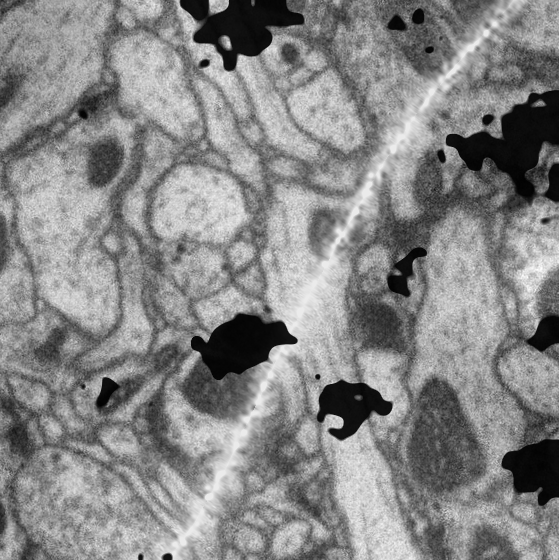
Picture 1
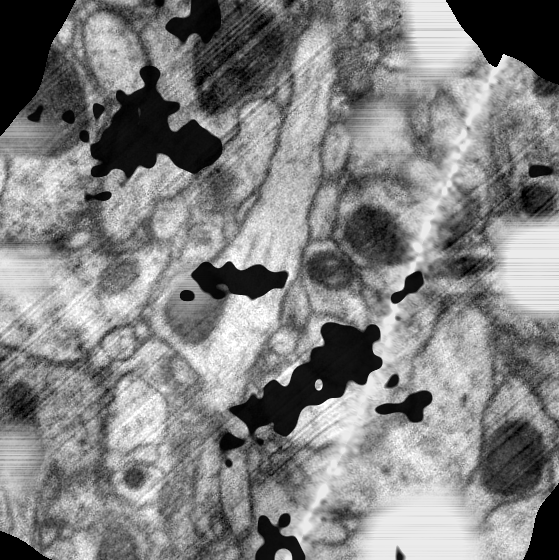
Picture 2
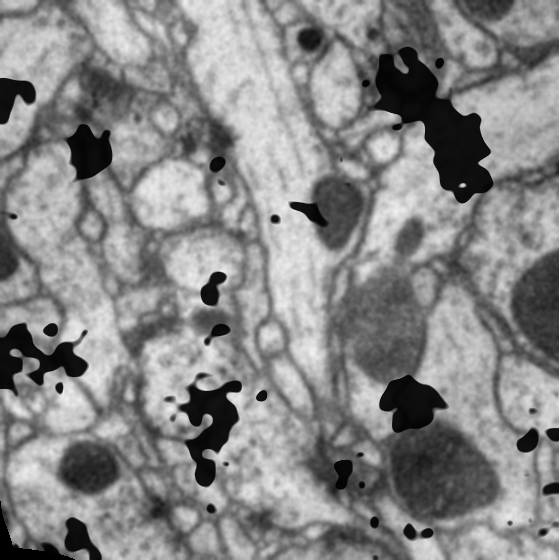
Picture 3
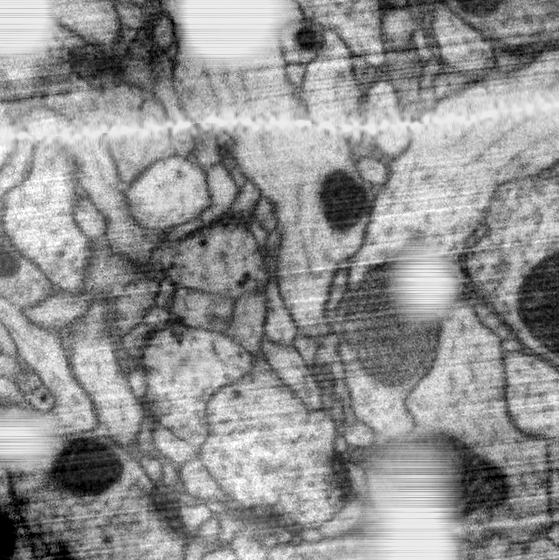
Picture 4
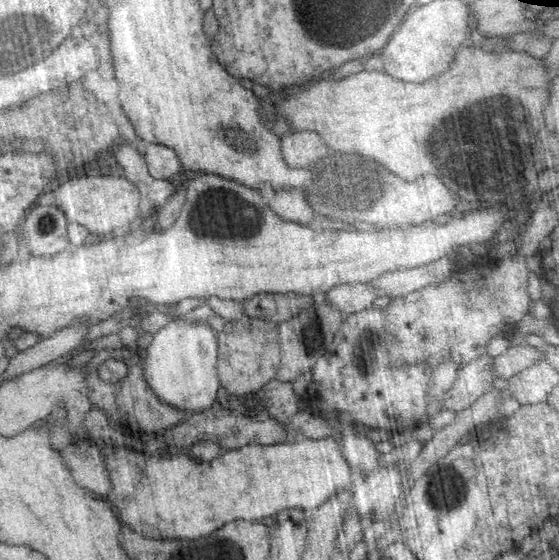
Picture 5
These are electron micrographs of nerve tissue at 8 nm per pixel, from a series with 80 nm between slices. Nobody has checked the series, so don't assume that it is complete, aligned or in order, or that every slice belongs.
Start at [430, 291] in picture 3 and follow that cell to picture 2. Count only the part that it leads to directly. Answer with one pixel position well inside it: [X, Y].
[170, 214]

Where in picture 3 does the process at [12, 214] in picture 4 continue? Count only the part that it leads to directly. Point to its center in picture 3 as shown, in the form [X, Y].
[43, 207]

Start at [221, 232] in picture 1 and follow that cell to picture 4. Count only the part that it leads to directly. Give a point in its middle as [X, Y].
[172, 192]

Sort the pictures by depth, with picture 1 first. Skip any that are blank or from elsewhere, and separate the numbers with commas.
1, 2, 5, 3, 4

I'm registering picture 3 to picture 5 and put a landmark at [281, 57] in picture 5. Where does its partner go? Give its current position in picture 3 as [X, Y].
[501, 253]

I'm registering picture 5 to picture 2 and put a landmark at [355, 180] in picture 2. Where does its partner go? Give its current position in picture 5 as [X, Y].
[411, 308]

